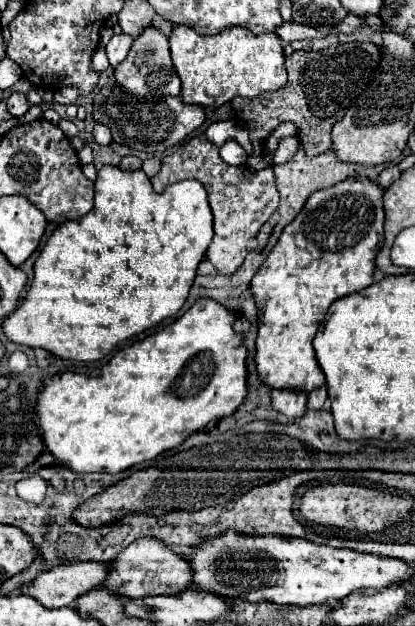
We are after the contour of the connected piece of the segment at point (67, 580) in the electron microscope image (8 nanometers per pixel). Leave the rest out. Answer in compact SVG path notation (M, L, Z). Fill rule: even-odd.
M74 562L74 564L62 564L62 566L54 566L50 570L40 572L32 582L28 582L26 586L20 588L22 594L28 594L32 598L36 598L40 604L48 606L48 608L62 608L62 606L72 606L76 602L78 596L100 588L106 580L106 576L110 574L110 562Z

